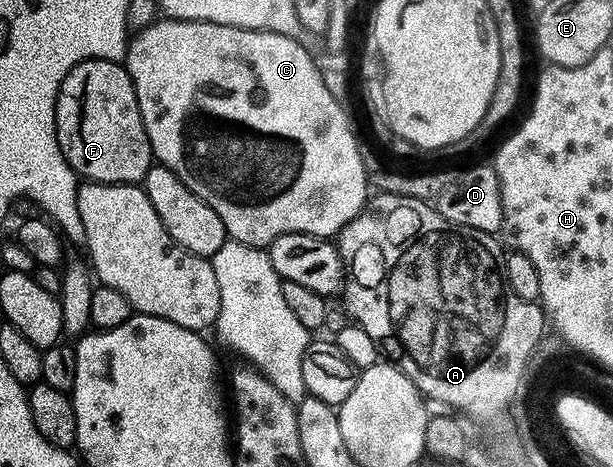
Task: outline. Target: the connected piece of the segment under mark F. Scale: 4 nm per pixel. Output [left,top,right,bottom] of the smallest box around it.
[56,60,154,184]

